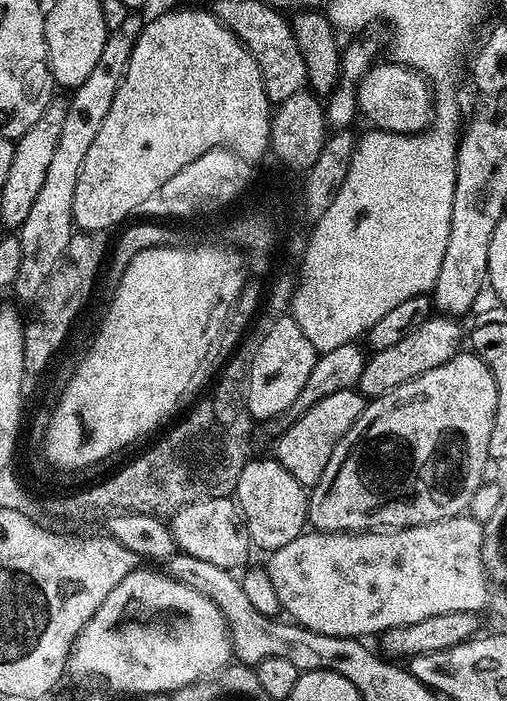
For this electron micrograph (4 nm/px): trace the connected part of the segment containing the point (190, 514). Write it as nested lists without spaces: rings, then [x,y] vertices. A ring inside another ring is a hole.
[[[223,496],[194,502],[171,517],[170,527],[172,537],[176,539],[177,549],[194,558],[203,558],[206,562],[214,562],[214,566],[222,566],[229,570],[236,570],[239,564],[248,560],[248,531],[235,499]]]

